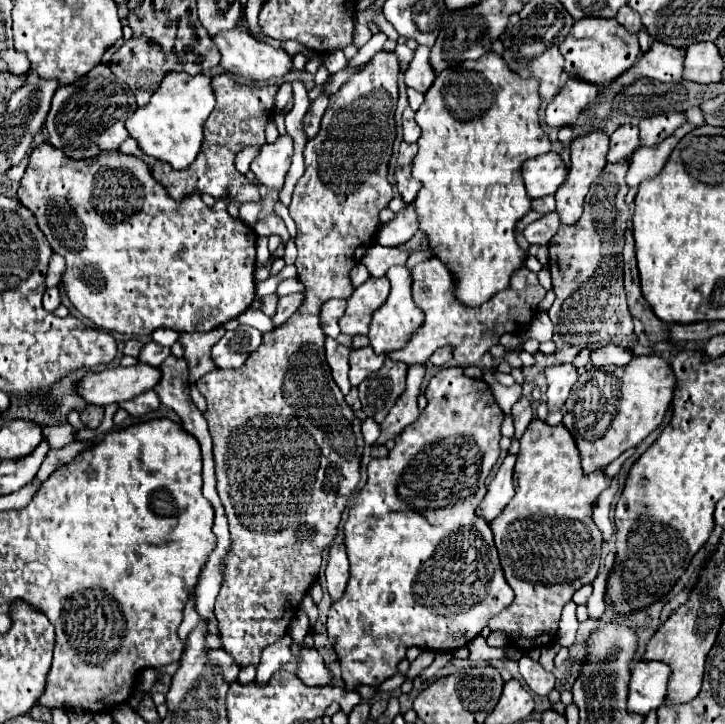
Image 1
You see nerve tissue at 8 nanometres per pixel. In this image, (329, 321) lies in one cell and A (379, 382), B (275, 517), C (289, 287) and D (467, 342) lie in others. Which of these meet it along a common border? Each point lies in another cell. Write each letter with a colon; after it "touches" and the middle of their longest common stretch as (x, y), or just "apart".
A: apart
B: touches (320, 313)
C: apart
D: apart

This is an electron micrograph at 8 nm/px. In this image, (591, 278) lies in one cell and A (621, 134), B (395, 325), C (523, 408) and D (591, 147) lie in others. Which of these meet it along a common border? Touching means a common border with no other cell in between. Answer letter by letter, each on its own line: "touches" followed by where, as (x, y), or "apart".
A: touches (617, 163)
B: apart
C: apart
D: touches (584, 199)

